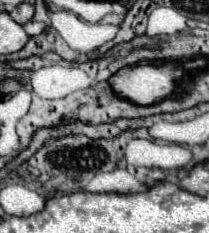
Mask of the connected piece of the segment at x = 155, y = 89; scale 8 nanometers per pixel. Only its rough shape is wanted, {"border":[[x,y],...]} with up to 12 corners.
{"border":[[143,63],[115,75],[115,91],[135,103],[175,91],[175,71]]}

